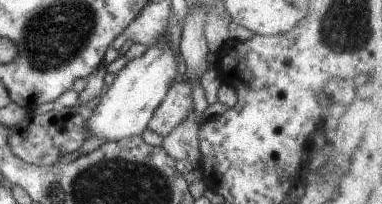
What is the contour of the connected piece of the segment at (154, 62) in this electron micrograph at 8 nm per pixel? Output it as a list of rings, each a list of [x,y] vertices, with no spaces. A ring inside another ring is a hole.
[[[167,36],[165,41],[150,45],[145,53],[128,60],[127,64],[115,74],[114,81],[105,87],[99,103],[86,119],[84,128],[90,135],[103,137],[105,142],[139,136],[175,79],[176,51],[176,41],[169,40]]]

